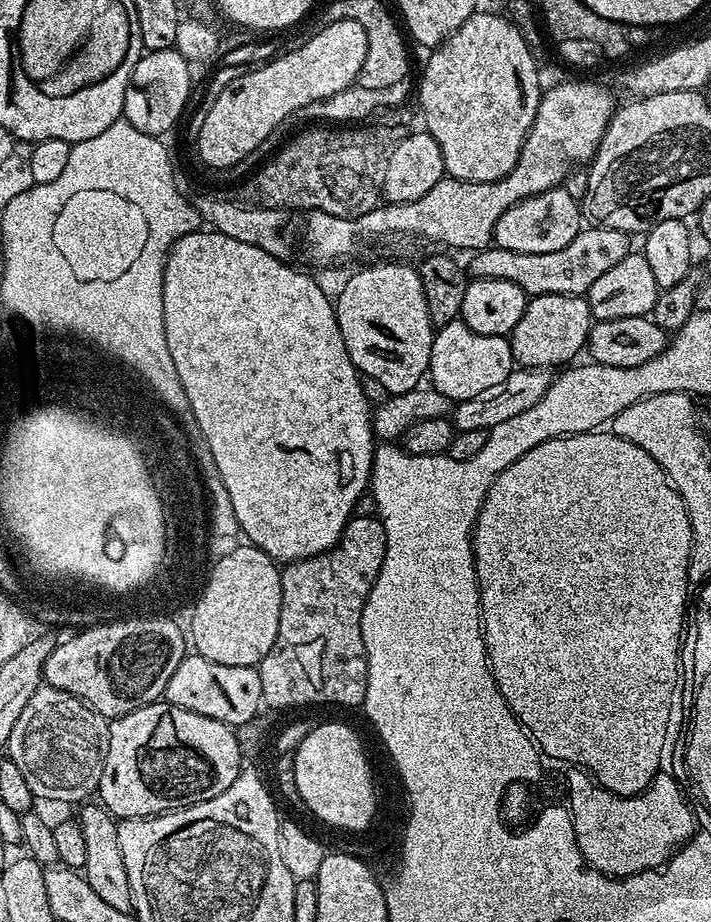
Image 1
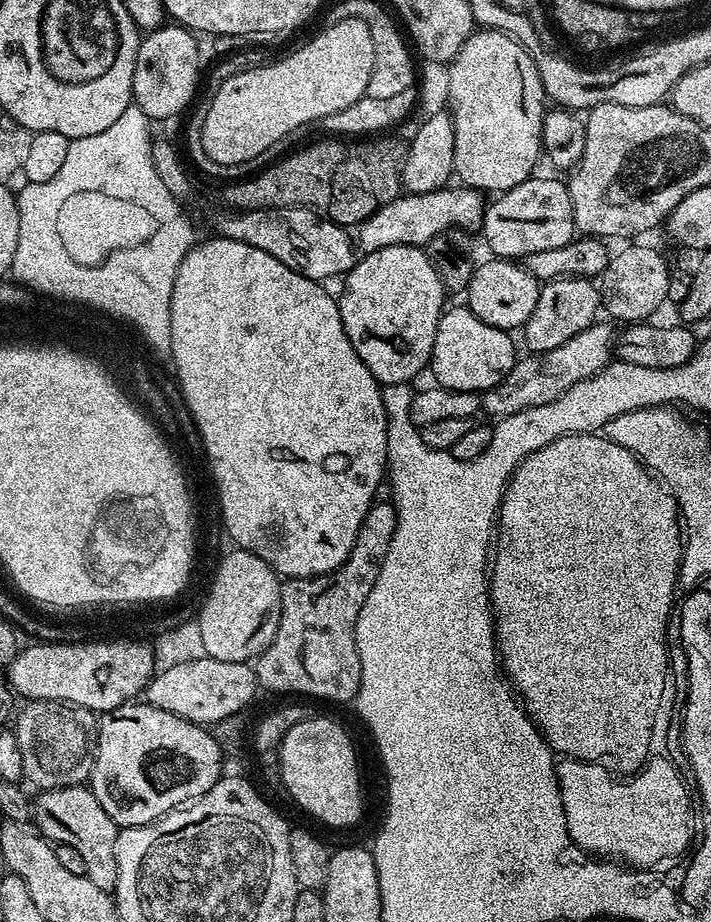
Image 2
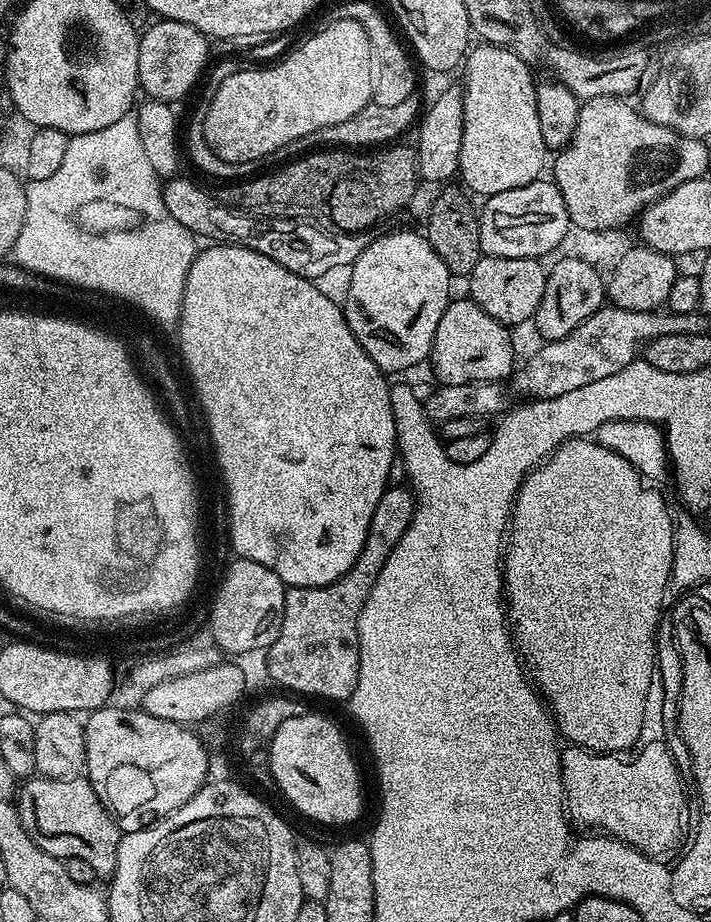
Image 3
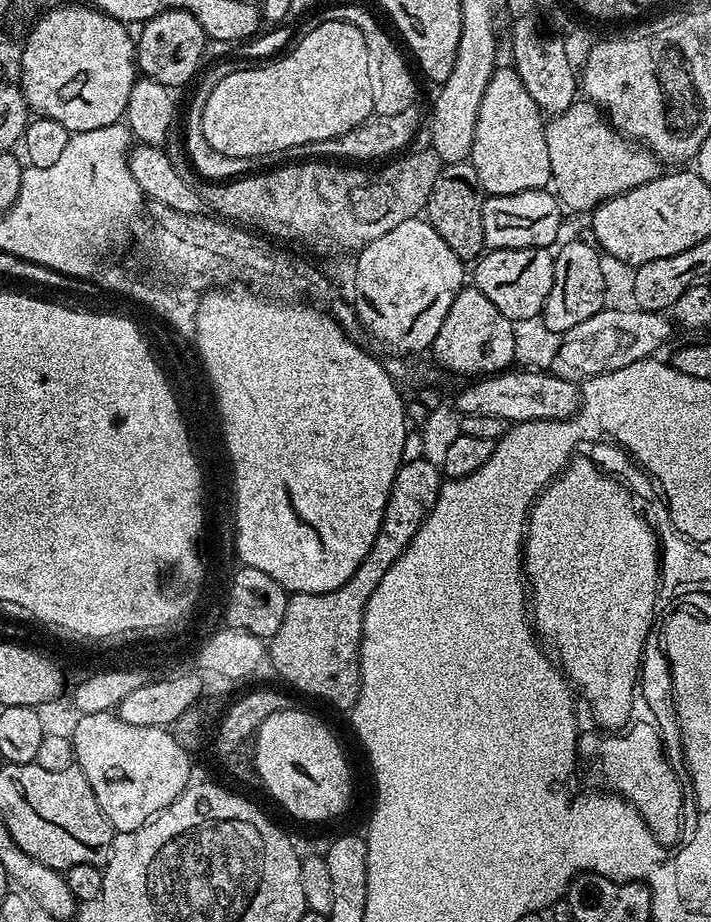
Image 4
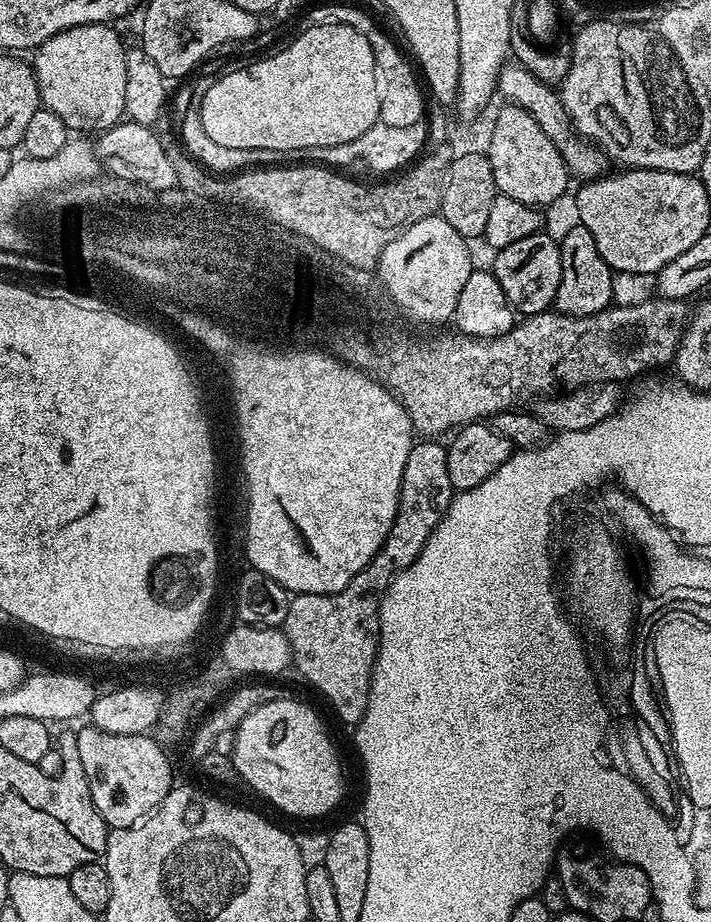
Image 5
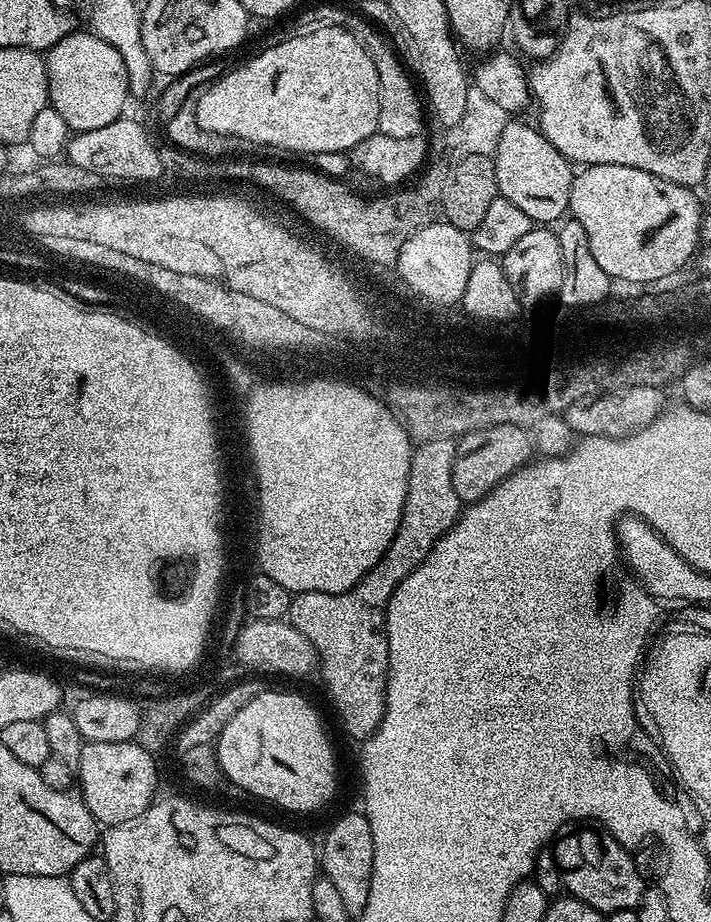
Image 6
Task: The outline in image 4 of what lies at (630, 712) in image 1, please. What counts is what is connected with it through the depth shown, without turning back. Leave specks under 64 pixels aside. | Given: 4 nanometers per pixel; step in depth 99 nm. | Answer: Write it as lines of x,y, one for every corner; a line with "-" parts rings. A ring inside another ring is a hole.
576,454
569,460
563,472
543,488
532,504
528,513
526,535
524,538
524,555
522,557
522,571
526,577
526,588
530,593
530,619
539,632
544,632
556,648
560,648
560,656
564,656
564,663
568,665
568,672
584,684
588,696
592,696
592,704
598,709
600,720
604,724
620,724
628,713
629,696
632,694
633,676
636,674
636,664
639,660
640,645
643,644
644,632
647,632
651,619
651,603
653,581
656,580
656,549
652,534
640,520
635,509
633,493
621,481
616,480
604,472
587,455

